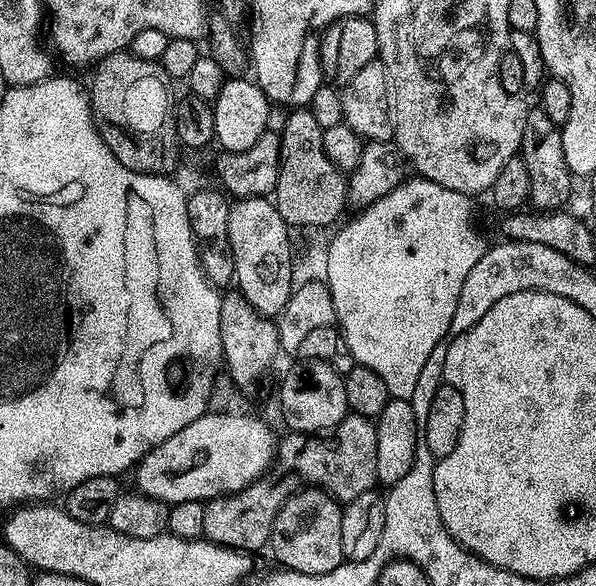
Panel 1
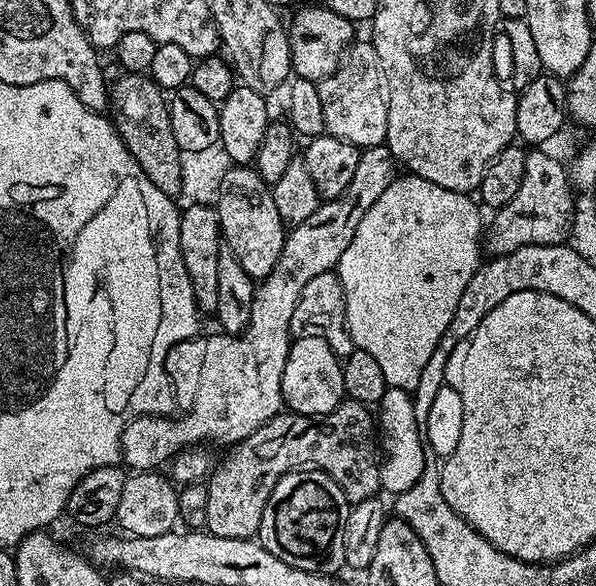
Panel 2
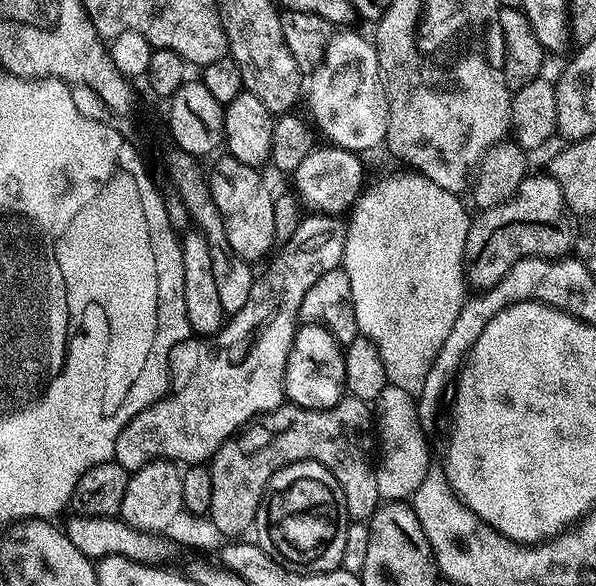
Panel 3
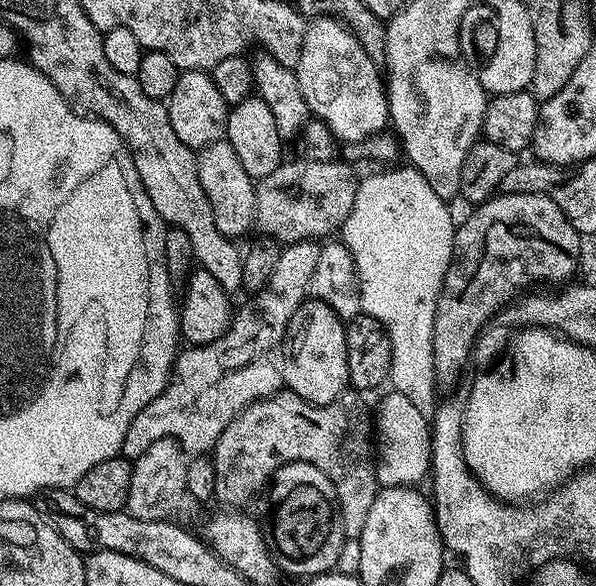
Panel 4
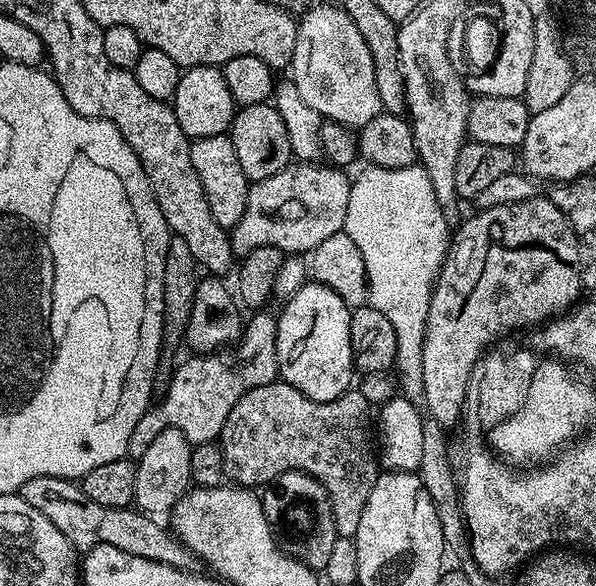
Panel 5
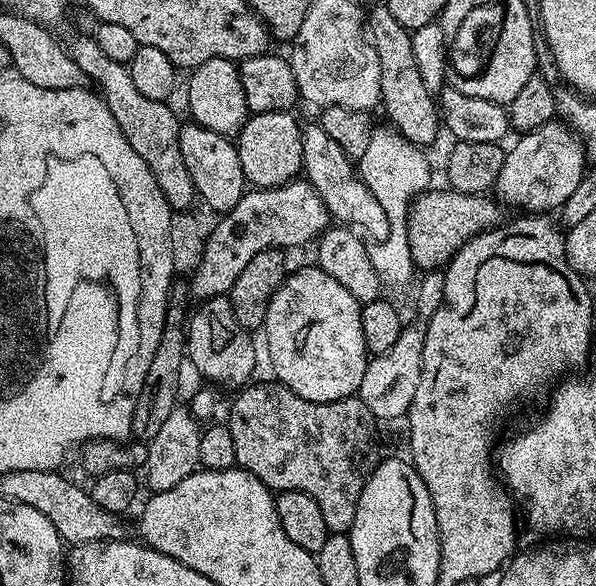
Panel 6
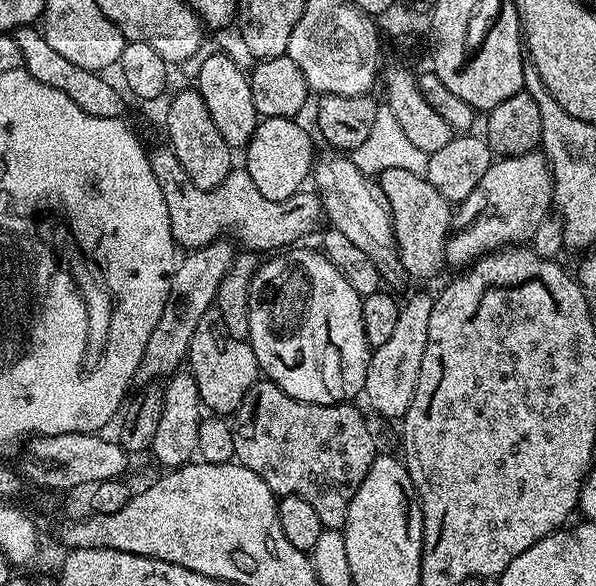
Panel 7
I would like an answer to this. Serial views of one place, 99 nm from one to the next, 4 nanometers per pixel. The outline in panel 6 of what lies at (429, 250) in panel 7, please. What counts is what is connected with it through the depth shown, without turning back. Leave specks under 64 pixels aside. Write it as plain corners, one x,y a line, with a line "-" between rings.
444,186
437,192
432,191
421,192
408,210
410,254
413,265
420,270
443,269
454,253
470,238
474,238
479,232
497,227
498,222
505,219
505,209
491,195
462,194

